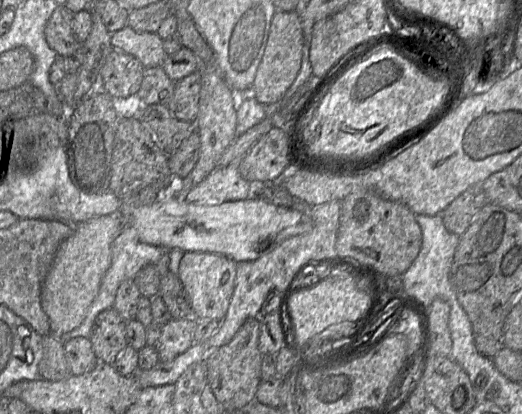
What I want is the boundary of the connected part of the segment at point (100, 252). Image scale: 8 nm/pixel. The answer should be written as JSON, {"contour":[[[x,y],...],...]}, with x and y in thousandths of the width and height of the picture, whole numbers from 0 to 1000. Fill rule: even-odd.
{"contour":[[[226,517],[180,524],[146,541],[140,563],[115,589],[79,703],[98,807],[117,816],[157,783],[215,638],[216,585],[241,546],[245,531]]]}

